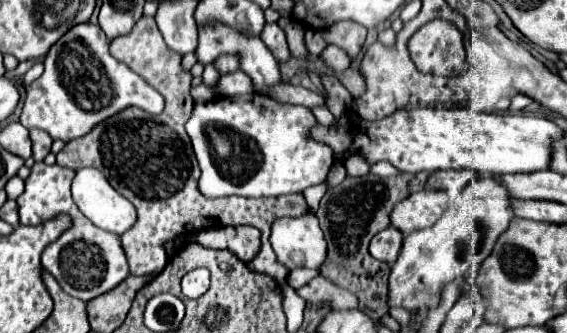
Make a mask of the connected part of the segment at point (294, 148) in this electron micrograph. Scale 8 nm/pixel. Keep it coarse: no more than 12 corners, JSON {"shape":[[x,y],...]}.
{"shape":[[257,93],[195,105],[203,195],[323,183],[311,109]]}

